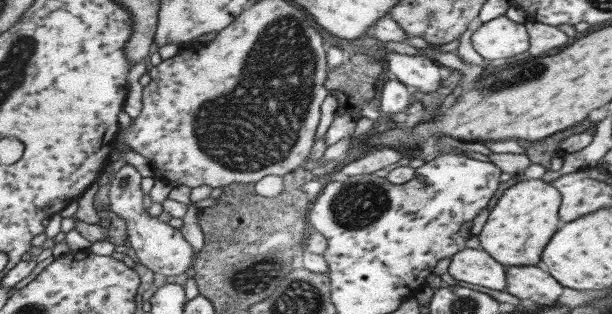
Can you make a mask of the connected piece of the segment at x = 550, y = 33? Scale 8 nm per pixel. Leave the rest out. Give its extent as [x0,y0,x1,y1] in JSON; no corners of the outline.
[523,21,567,57]

